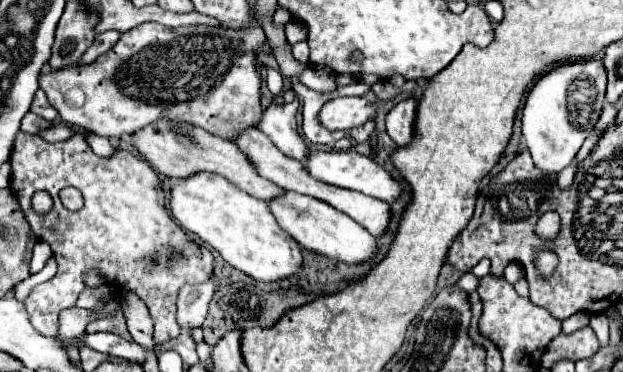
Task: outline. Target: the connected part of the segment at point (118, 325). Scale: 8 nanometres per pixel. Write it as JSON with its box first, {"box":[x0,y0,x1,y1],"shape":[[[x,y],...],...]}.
{"box":[86,314,130,340],"shape":[[[116,314],[114,318],[100,318],[92,324],[88,324],[86,328],[88,332],[98,332],[98,330],[106,330],[106,332],[114,332],[114,334],[120,334],[122,338],[130,340],[130,332],[126,328],[126,320],[122,314]]]}

